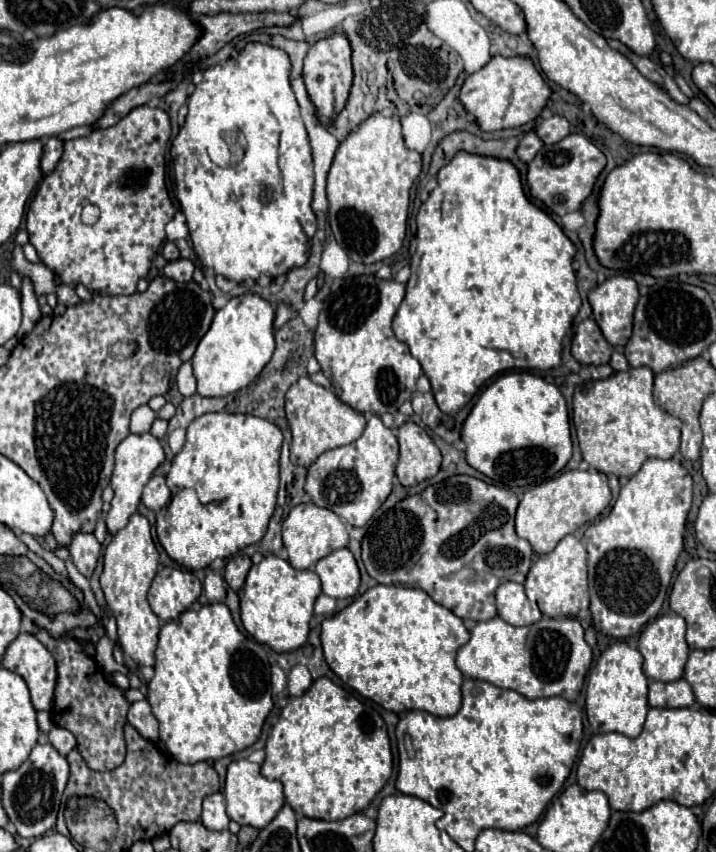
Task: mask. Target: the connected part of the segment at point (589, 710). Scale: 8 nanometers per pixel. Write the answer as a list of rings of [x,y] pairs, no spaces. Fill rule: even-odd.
[[[626,642],[608,646],[586,682],[586,718],[594,734],[618,732],[628,738],[636,738],[642,732],[648,714],[648,678],[642,672],[642,654],[630,648]]]

